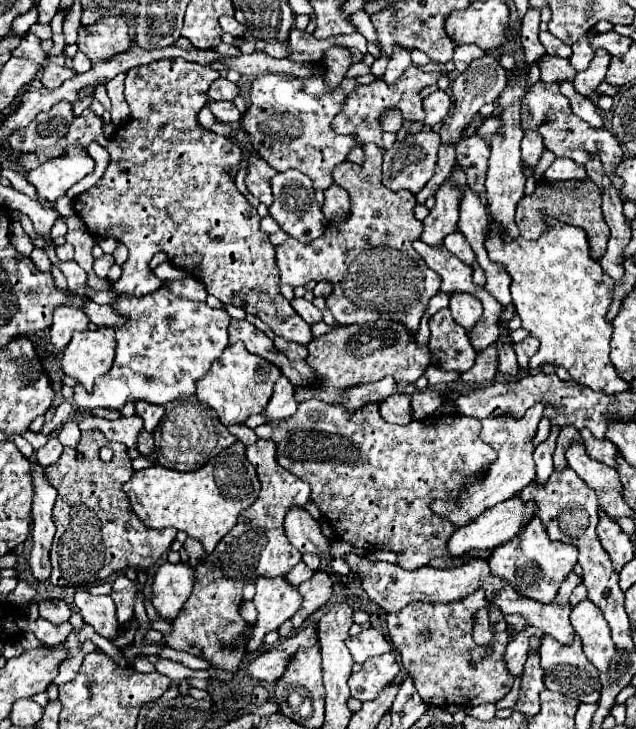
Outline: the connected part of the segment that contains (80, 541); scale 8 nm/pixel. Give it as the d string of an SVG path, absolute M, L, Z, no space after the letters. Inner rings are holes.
M93 429L81 435L77 451L85 455L83 461L73 459L73 449L63 449L57 463L45 467L45 473L59 491L53 507L57 533L51 547L51 583L61 587L93 585L111 579L127 567L153 567L169 549L179 531L171 527L151 529L131 511L131 501L121 489L123 483L127 483L135 473L127 447L123 443L109 441L101 431ZM103 445L113 449L113 459L109 463L99 459L99 447Z

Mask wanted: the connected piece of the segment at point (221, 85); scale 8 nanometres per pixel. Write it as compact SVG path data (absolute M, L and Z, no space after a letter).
M219 77L209 89L209 99L215 99L215 101L221 101L221 99L223 101L233 101L237 95L239 95L237 83L231 83L223 77Z

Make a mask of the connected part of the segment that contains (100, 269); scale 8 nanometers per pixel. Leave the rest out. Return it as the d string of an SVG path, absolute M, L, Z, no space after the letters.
M103 255L103 257L95 259L95 265L93 265L95 275L97 275L97 277L107 277L107 271L109 271L109 267L111 267L113 263L115 263L115 261L113 261L113 255Z

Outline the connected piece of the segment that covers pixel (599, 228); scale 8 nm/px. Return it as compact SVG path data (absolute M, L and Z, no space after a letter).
M541 181L535 187L535 193L531 197L523 197L517 205L515 223L521 231L521 237L525 239L539 239L547 231L545 219L557 219L565 225L577 225L585 229L589 245L591 245L591 257L601 259L607 251L609 241L609 227L601 213L601 193L595 183L587 181Z

